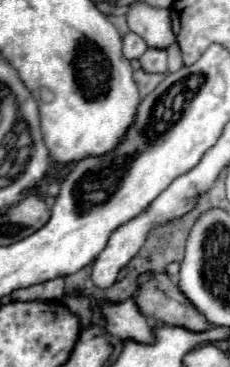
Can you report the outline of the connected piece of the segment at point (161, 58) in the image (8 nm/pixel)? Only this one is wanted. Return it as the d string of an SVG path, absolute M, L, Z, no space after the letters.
M149 48L141 58L141 68L149 74L167 74L167 52Z

